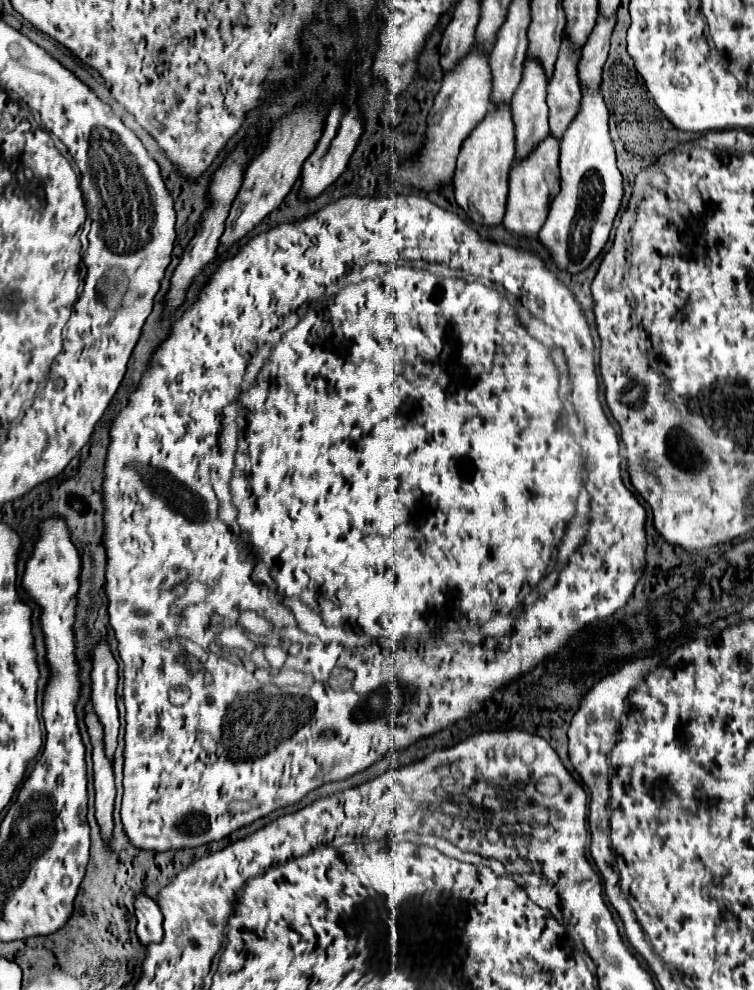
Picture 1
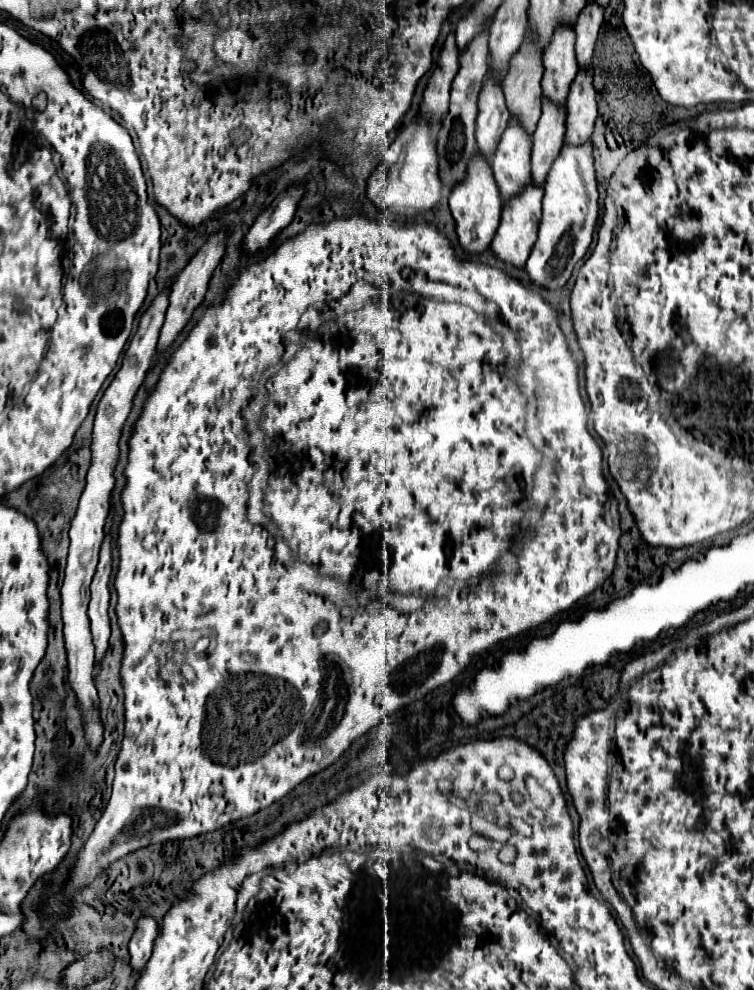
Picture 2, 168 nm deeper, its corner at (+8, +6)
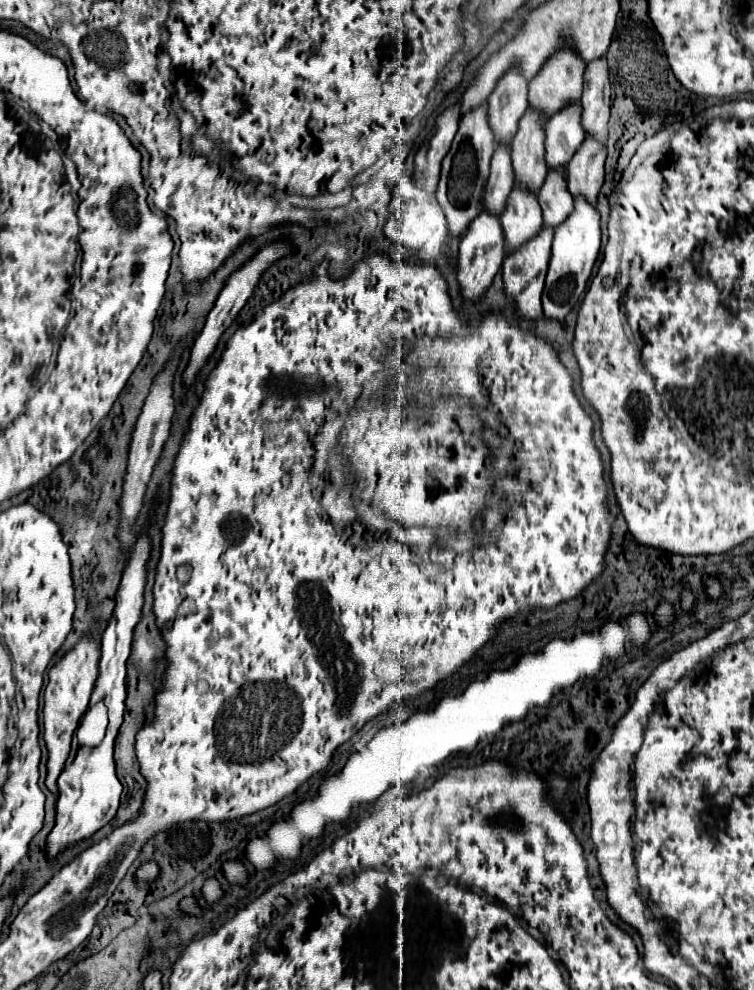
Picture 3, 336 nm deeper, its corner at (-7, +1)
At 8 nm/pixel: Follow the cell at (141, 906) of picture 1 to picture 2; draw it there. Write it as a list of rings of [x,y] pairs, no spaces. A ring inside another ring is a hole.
[[[150,916],[140,918],[138,928],[136,928],[136,932],[134,932],[134,936],[132,936],[130,944],[128,944],[132,970],[140,972],[146,966],[146,962],[148,962],[148,958],[152,954],[152,946],[154,946],[156,936],[158,936],[158,926],[156,926],[154,918],[150,918]]]

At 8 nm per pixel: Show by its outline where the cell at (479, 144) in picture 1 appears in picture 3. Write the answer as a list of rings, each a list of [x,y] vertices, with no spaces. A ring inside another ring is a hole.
[[[483,209],[469,223],[467,233],[461,237],[461,245],[459,245],[459,285],[465,299],[477,301],[487,291],[493,277],[501,269],[503,259],[505,259],[505,239],[503,239],[501,221],[497,215],[491,215],[487,209]]]

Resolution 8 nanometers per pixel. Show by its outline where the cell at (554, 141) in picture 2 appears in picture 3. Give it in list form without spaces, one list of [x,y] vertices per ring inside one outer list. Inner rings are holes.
[[[565,165],[547,171],[547,179],[539,189],[539,205],[543,207],[543,223],[549,227],[557,227],[573,211],[573,195],[567,189]]]

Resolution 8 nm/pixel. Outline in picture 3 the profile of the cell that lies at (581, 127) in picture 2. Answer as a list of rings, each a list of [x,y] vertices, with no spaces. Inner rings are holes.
[[[587,135],[567,165],[569,191],[573,197],[585,195],[587,201],[595,205],[597,193],[603,185],[605,157],[607,157],[607,149],[599,143],[599,139],[595,139],[593,135]]]

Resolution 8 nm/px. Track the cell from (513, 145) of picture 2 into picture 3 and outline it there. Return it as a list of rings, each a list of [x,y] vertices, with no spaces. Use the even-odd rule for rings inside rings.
[[[513,187],[505,211],[501,213],[501,225],[505,229],[507,253],[519,247],[523,239],[531,239],[543,225],[543,213],[537,195],[527,187]]]

